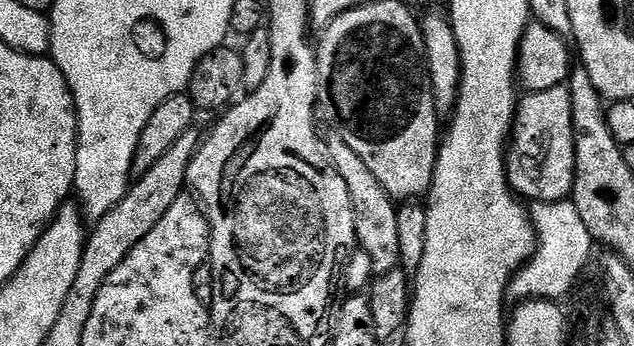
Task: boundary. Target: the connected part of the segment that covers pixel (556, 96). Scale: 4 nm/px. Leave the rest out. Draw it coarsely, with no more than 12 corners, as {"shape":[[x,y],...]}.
{"shape":[[568,86],[520,96],[505,171],[522,200],[572,196]]}

